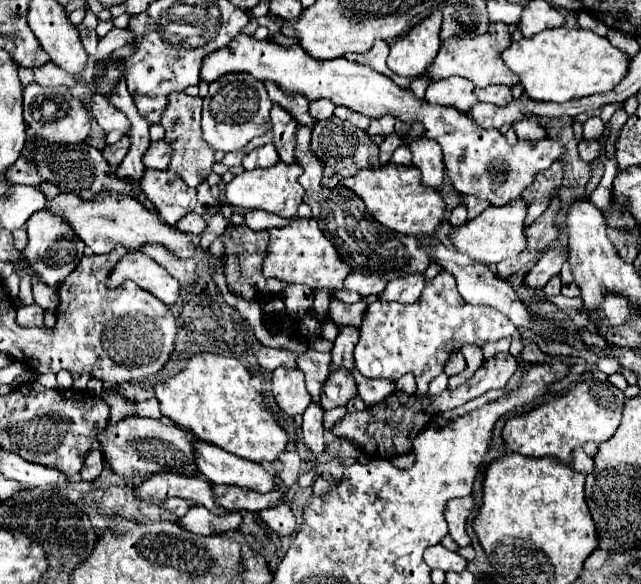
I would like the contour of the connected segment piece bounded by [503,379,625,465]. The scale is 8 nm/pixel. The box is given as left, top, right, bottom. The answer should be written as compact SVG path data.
M593 379L593 395L591 381L581 381L575 385L575 395L569 391L565 395L551 397L527 413L509 417L503 427L503 441L513 453L521 453L525 457L555 457L569 465L571 451L575 447L583 447L587 441L603 443L613 437L621 421L623 405L623 391L619 391L609 381Z

